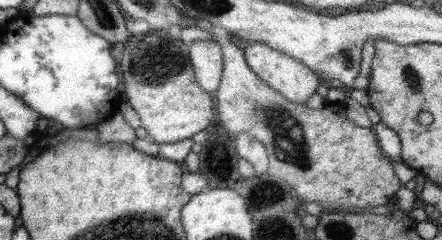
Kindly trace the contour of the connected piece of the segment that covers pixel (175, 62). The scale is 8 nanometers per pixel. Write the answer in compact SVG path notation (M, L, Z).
M164 30L130 36L123 43L118 68L122 72L127 103L134 109L141 127L156 144L178 142L204 130L212 118L210 93L196 83L188 45L180 39L162 38Z

